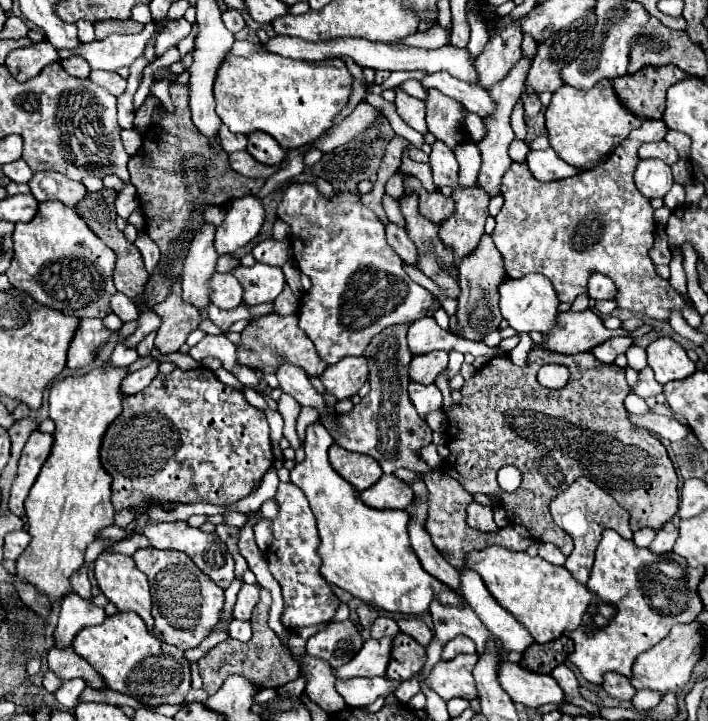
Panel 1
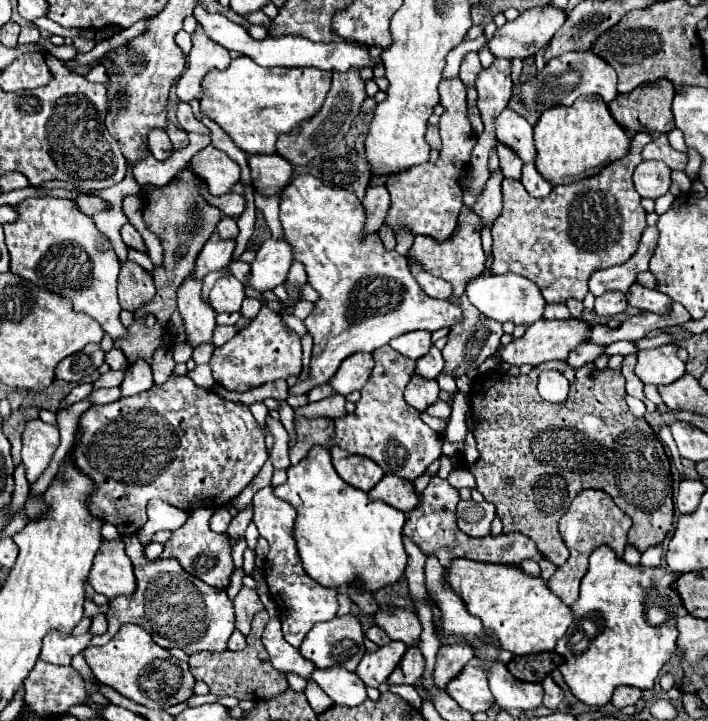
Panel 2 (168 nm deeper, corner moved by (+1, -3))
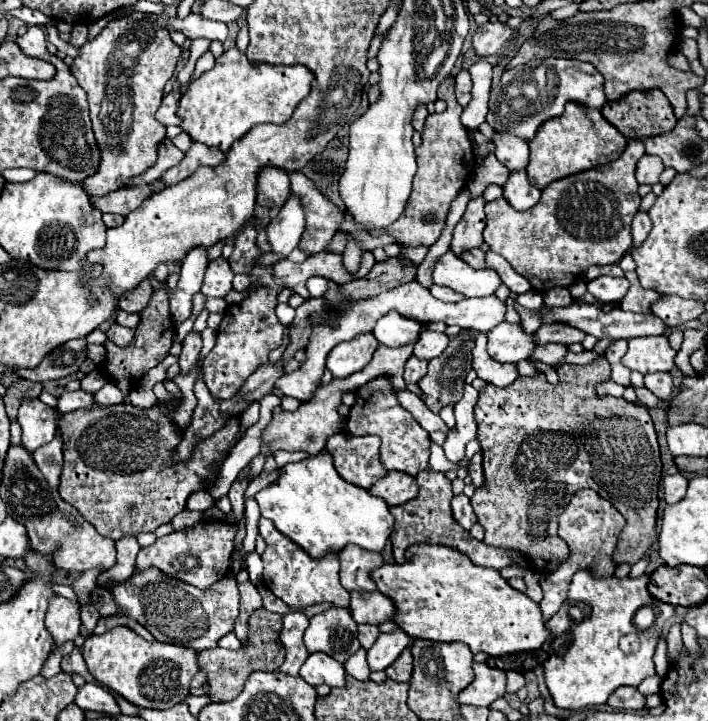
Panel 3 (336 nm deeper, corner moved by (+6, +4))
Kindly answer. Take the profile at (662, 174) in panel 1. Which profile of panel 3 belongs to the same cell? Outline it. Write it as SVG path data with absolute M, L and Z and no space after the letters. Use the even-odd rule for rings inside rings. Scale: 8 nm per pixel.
M644 154L640 160L638 160L638 166L636 166L636 180L640 184L656 184L658 182L658 176L662 174L664 166L662 166L662 160L658 160L656 156L648 156Z

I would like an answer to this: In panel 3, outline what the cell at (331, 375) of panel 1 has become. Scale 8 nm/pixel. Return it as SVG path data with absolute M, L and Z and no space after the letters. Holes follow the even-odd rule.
M360 334L350 342L334 346L334 350L330 350L326 358L326 368L334 374L334 378L346 378L362 370L372 360L376 348L378 340L374 338L374 334Z

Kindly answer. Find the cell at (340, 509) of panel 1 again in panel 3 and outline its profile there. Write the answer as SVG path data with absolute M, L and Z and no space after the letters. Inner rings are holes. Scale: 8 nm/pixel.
M326 452L296 464L286 464L280 478L256 494L256 502L260 514L272 520L278 532L302 546L312 558L320 558L326 550L340 552L346 544L382 552L394 526L388 504L368 490L342 480Z

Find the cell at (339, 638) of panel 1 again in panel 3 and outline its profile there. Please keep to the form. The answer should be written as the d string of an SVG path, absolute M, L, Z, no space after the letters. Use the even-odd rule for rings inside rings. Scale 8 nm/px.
M330 608L310 618L304 632L304 644L308 652L324 652L334 660L344 662L358 648L358 624L352 620L346 608Z

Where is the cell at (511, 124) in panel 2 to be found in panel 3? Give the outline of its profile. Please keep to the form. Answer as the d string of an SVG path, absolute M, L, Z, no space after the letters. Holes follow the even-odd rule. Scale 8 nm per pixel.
M494 134L494 156L510 170L524 170L528 164L528 144L510 134Z

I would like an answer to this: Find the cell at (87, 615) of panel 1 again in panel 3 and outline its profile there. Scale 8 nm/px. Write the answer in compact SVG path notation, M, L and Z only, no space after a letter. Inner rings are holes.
M66 642L64 646L58 646L58 648L56 648L56 652L48 656L48 660L46 660L44 668L42 668L42 676L52 678L54 674L60 674L60 672L62 672L62 670L60 670L60 660L62 660L62 656L64 656L64 654L68 654L72 648L74 648L74 644L72 644L72 642Z

